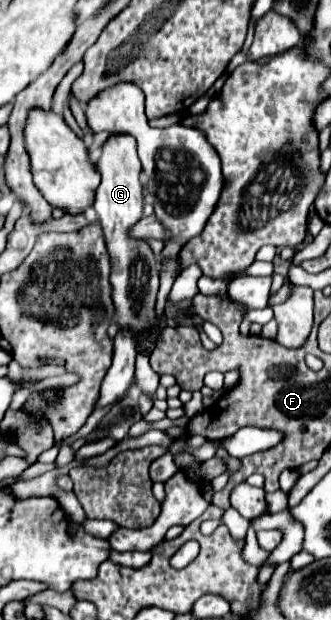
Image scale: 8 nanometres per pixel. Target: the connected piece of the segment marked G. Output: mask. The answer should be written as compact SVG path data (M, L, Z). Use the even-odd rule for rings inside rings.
M111 133L105 145L101 147L101 157L95 163L101 183L95 189L93 209L99 215L99 223L105 233L107 251L111 255L111 285L113 285L113 303L115 303L115 321L125 327L135 327L137 335L147 327L155 317L155 295L159 289L157 259L151 255L149 247L141 239L131 239L127 231L143 215L143 185L139 181L139 159L135 151L135 139L127 133Z

